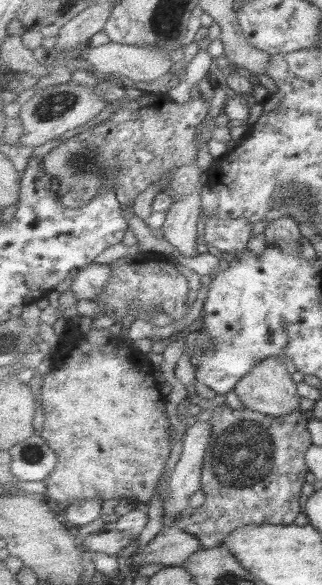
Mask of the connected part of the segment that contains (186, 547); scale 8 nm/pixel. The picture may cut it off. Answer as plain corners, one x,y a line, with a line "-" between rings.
164,526
142,550
130,557
130,565
161,564
184,567
186,561
203,549
200,539
178,526

